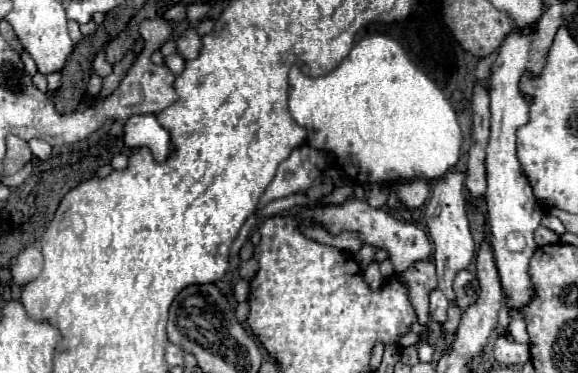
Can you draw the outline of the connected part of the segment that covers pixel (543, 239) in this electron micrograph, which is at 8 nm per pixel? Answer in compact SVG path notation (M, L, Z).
M542 225L536 229L534 239L536 239L538 245L550 245L550 243L558 243L558 241L560 241L560 237L558 237L554 231L550 231L550 229L542 227Z

